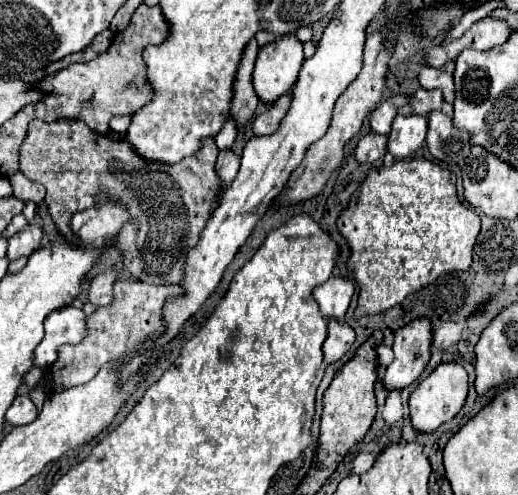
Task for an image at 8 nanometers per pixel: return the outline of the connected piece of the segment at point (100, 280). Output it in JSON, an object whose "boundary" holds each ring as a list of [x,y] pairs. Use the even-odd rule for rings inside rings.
{"boundary":[[[105,272],[105,274],[95,276],[91,280],[91,286],[87,292],[89,302],[97,304],[97,306],[107,306],[111,302],[111,296],[113,296],[113,282],[115,282],[113,272]]]}

